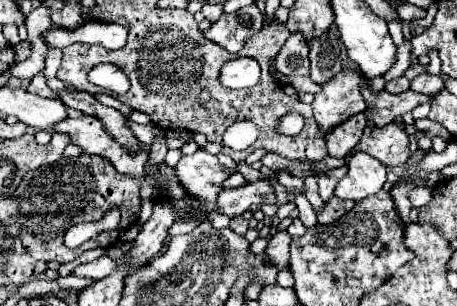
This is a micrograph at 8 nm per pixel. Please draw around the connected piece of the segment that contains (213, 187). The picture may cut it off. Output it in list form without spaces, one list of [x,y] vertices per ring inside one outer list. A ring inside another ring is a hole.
[[[198,149],[192,155],[182,155],[176,165],[176,175],[190,195],[204,201],[206,217],[212,227],[222,229],[229,226],[230,219],[214,211],[216,197],[222,191],[224,181],[230,177],[226,167],[220,167],[216,155],[210,155],[206,149]]]

